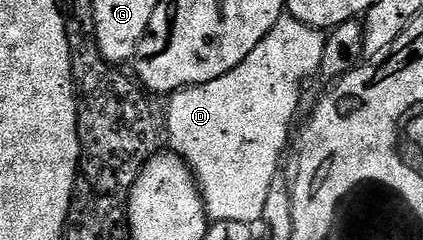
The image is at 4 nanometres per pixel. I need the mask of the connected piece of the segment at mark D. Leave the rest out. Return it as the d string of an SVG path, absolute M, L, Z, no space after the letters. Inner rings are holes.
M285 16L276 21L258 48L254 48L254 52L250 52L250 56L246 56L238 68L226 72L226 76L218 76L218 80L185 86L167 99L171 149L191 168L204 198L204 211L212 222L260 222L270 184L281 173L280 157L288 146L288 133L292 130L292 121L300 106L304 81L319 75L322 48L326 48L325 31L302 24L297 18Z

